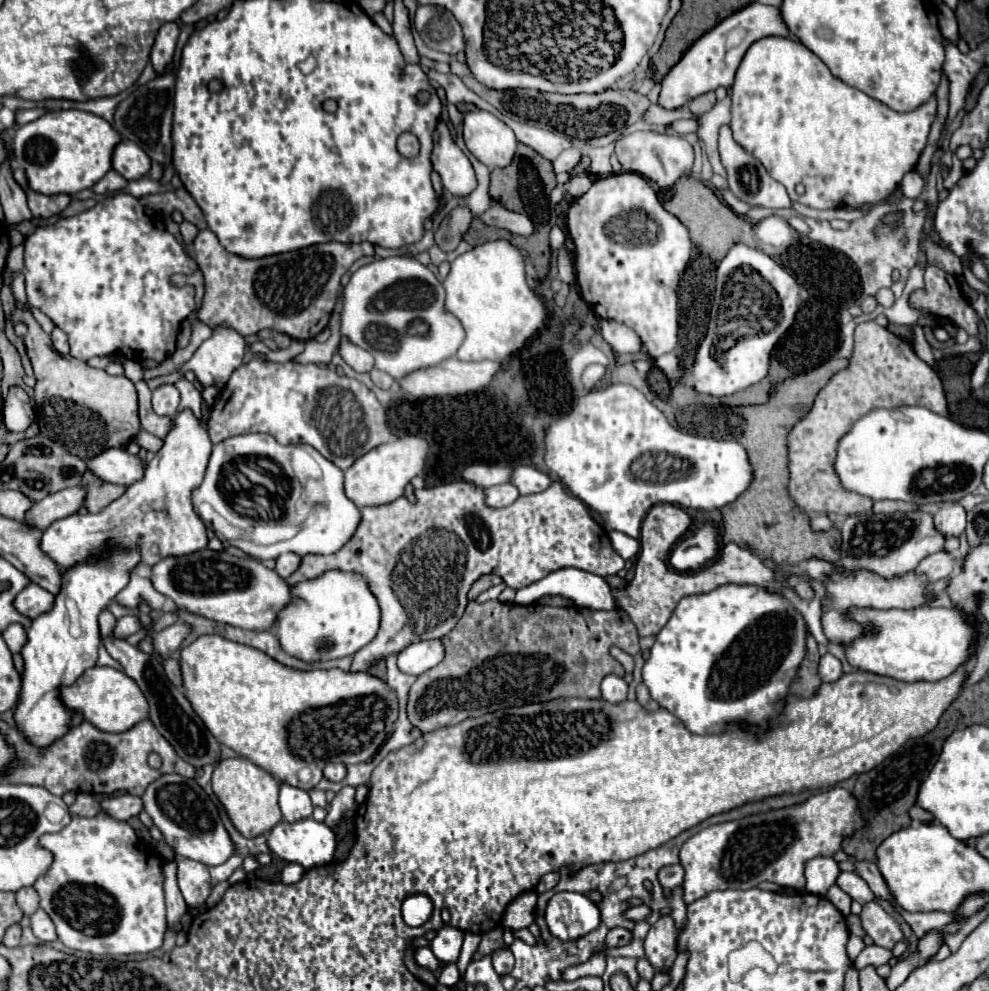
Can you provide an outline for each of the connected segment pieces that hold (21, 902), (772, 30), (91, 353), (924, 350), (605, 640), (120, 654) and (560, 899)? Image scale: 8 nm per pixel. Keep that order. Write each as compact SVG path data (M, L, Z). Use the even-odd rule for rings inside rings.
M23 887L23 889L19 889L19 891L15 893L15 901L17 901L17 905L21 907L21 911L23 911L25 915L35 913L37 907L39 907L39 895L37 895L37 891L35 891L33 887Z
M755 1L755 3L735 11L733 15L723 19L719 25L715 25L711 31L707 31L703 37L699 37L687 49L687 53L681 57L681 61L671 67L671 71L661 81L659 103L667 109L675 109L675 107L687 105L697 95L703 95L707 91L715 91L719 85L729 89L733 85L735 71L737 71L745 51L749 49L749 45L753 41L767 37L767 35L769 37L771 35L789 37L787 25L783 23L783 17L779 15L779 7L761 5Z
M119 193L115 197L107 197L103 201L99 201L93 209L89 211L83 211L75 217L69 217L69 219L59 219L57 223L53 225L47 225L43 229L35 229L27 241L25 241L25 267L23 267L23 275L25 275L25 285L27 285L27 301L41 309L61 331L67 333L69 337L69 347L71 347L71 355L75 359L81 359L81 361L89 361L97 355L111 355L111 353L121 353L123 357L127 359L133 359L133 361L145 361L145 359L153 359L153 361L165 361L169 355L173 355L175 351L175 341L177 341L177 331L181 327L181 321L185 321L185 317L193 311L195 307L195 287L191 285L185 285L185 287L173 287L169 283L171 275L175 273L185 273L185 275L191 275L195 273L199 267L195 263L195 259L183 249L183 245L165 229L161 217L155 213L155 217L151 215L145 215L147 209L139 203L139 199L135 199L133 195L129 193Z
M916 325L913 331L915 331L915 351L917 351L917 355L919 355L925 363L933 365L935 359L933 359L933 353L931 353L929 343L927 343L925 337L923 337L923 329L919 327L919 325Z
M497 599L487 601L487 603L477 603L477 601L469 601L463 617L459 619L459 623L445 635L441 637L443 649L445 649L445 657L439 665L435 665L433 669L425 671L423 675L417 677L417 681L411 685L409 689L409 697L407 697L407 717L411 721L413 727L417 727L421 733L431 733L455 723L461 723L463 719L469 717L479 717L491 711L499 711L499 709L507 709L507 707L521 707L527 703L541 703L541 701L549 701L549 699L557 699L557 697L581 697L581 699L599 699L601 691L599 691L599 683L605 675L609 673L617 673L619 677L625 675L621 663L617 659L613 659L609 655L609 649L613 645L617 645L619 649L623 649L629 655L639 653L639 635L635 625L631 623L631 619L621 619L621 615L601 615L601 617L581 617L581 611L577 607L545 607L545 605L517 605L517 603L501 603Z
M105 609L99 615L99 629L101 629L101 641L107 649L107 653L119 661L119 665L123 667L123 673L127 677L131 677L135 683L139 683L139 689L143 691L147 703L149 703L149 721L157 727L157 731L175 747L175 753L185 759L187 763L191 763L195 769L201 769L205 765L213 765L219 761L221 757L221 747L217 743L217 739L207 731L207 727L203 725L203 721L195 715L195 711L191 709L189 701L185 699L185 695L173 687L161 667L161 661L157 661L153 655L147 655L139 649L135 649L131 643L127 641L119 641L113 637L113 627L115 627L115 617Z
M555 893L545 907L545 921L553 937L575 941L595 931L601 923L599 907L583 893Z

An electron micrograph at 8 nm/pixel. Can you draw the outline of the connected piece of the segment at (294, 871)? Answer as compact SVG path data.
M287 863L285 869L281 871L281 881L287 883L287 885L293 885L293 883L297 883L297 881L303 877L303 873L305 873L305 869L303 869L301 865L297 865L297 863Z

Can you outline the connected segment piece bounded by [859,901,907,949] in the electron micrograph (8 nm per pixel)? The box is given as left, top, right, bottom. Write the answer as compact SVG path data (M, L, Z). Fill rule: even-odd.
M875 901L865 903L859 917L861 917L865 933L873 939L875 945L885 947L885 949L893 949L895 943L907 941L899 921L887 909L877 905Z

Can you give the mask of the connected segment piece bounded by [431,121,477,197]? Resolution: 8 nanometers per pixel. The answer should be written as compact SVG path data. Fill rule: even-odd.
M439 121L435 133L433 133L433 153L431 153L431 165L441 175L443 187L453 195L469 195L477 181L475 171L467 159L467 155L453 143L449 135L449 127Z

